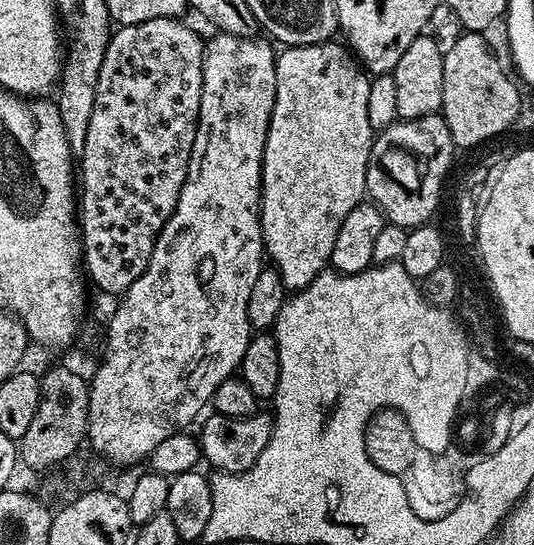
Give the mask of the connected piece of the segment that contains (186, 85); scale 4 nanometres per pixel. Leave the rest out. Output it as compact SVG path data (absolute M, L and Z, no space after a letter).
M178 18L144 20L131 26L119 25L116 34L122 37L122 50L118 42L110 41L104 52L104 64L100 64L100 76L96 80L96 104L92 104L92 120L88 120L88 137L84 140L84 152L80 155L80 258L85 273L106 294L121 296L127 288L136 284L152 260L152 248L166 221L172 216L180 200L180 192L186 183L186 173L190 167L192 144L198 131L200 100L202 99L202 69L206 55L206 42L190 26L185 26Z

